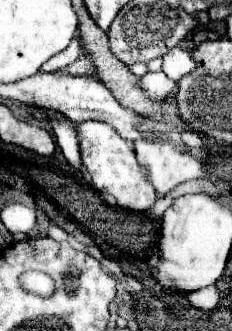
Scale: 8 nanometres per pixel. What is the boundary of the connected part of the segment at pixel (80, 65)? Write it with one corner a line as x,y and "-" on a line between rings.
80,56
74,64
70,64
68,68
64,68
64,72
74,74
74,76
82,76
82,74
94,76
96,74
96,68
94,68
94,64
92,64
92,60
88,56

